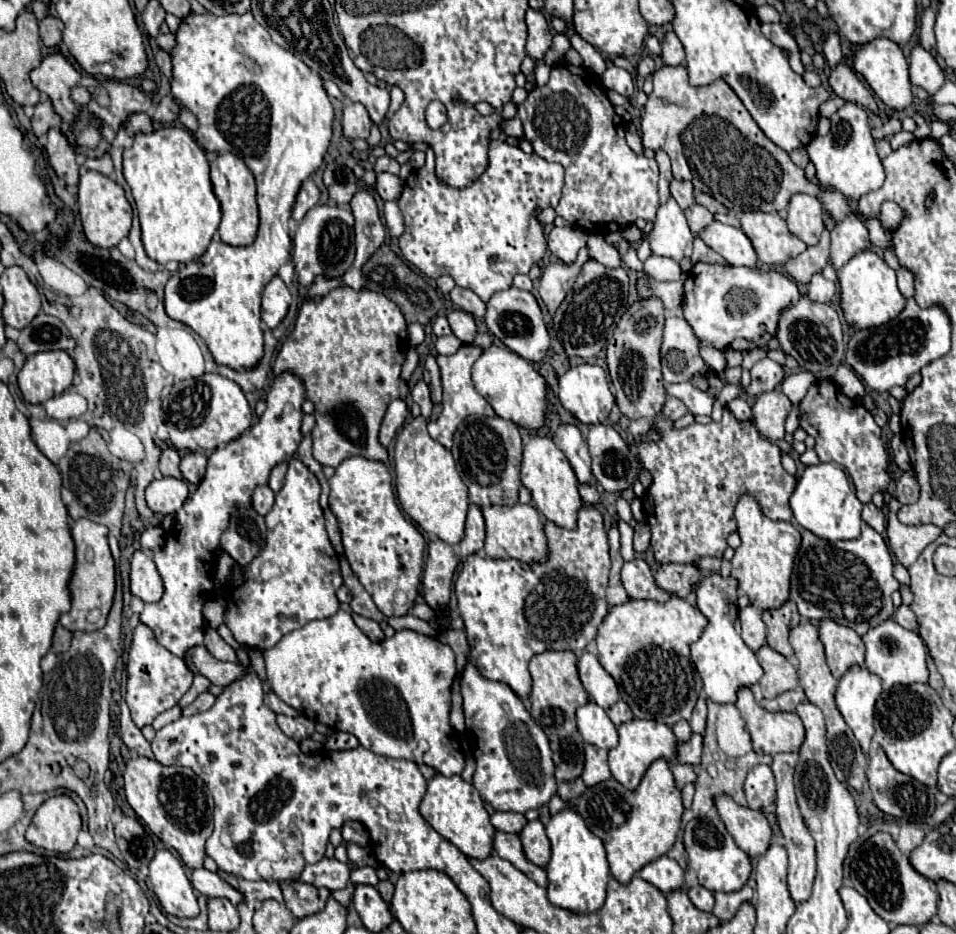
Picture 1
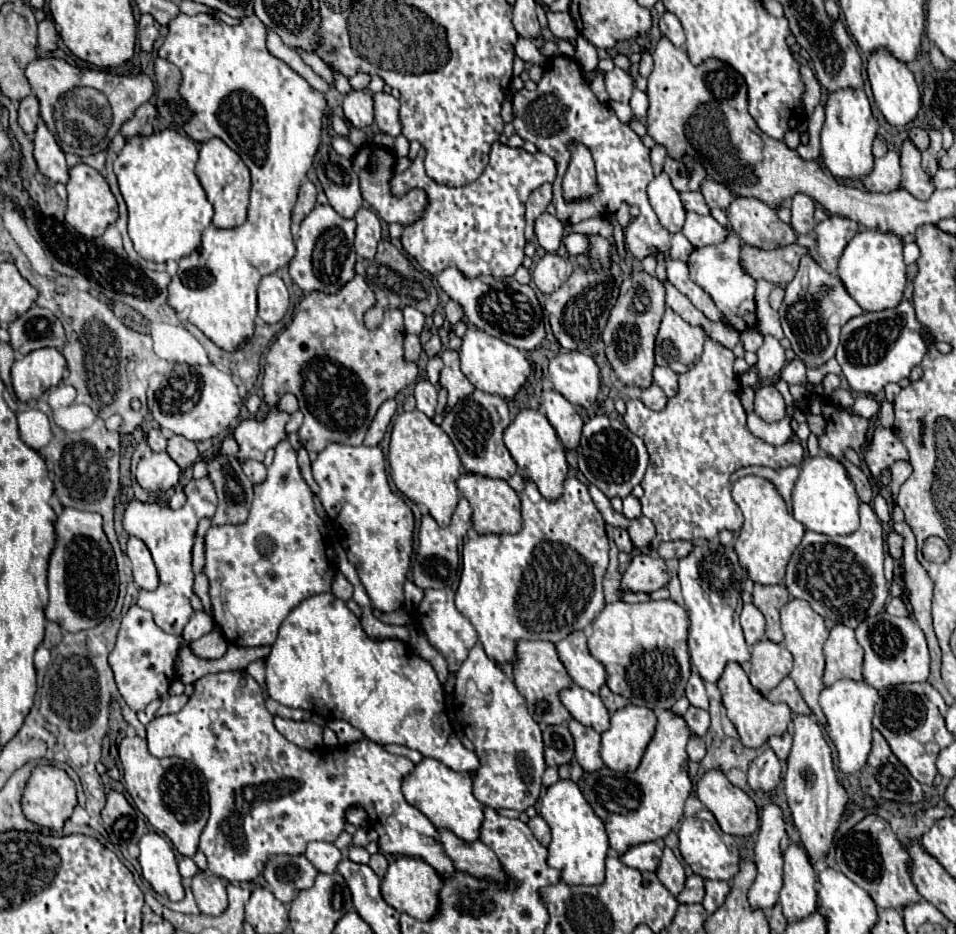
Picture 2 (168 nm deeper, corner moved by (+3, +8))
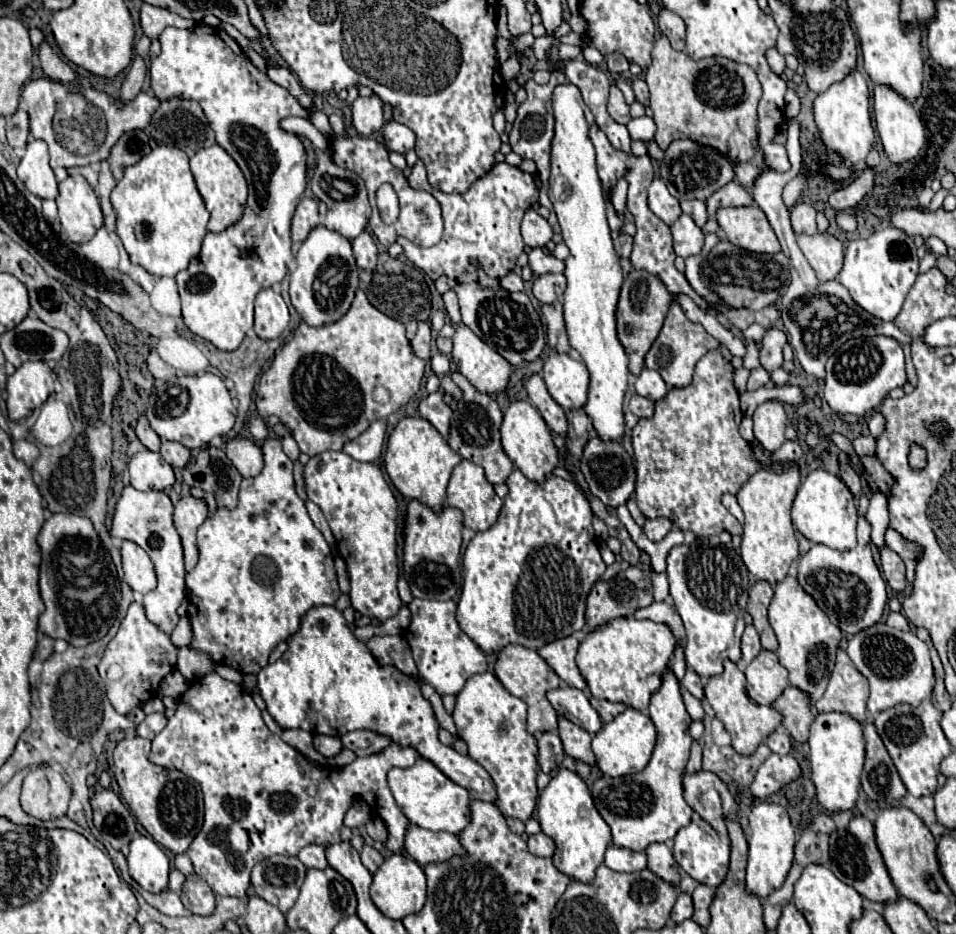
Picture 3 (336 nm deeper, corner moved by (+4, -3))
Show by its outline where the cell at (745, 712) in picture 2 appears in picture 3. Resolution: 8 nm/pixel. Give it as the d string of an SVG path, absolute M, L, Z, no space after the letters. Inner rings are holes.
M725 661L723 675L717 675L709 679L709 685L705 687L705 699L715 709L715 717L725 725L725 729L733 737L733 749L741 755L753 755L755 749L767 741L767 737L781 725L783 717L773 707L763 707L759 703L753 703L745 691L745 675L739 671L739 667L731 661Z

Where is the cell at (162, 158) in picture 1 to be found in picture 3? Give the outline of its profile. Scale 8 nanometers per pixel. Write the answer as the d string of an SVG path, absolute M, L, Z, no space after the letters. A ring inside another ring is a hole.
M169 145L155 147L139 163L125 169L123 177L117 181L111 193L111 203L117 213L117 233L133 265L141 265L157 277L175 277L179 271L187 269L193 257L199 255L201 241L207 233L209 211L205 209L205 203L195 187L193 175L189 171L189 157L185 151Z

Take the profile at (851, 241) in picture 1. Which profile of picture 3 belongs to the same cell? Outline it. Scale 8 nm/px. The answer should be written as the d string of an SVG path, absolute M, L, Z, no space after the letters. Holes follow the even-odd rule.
M831 233L799 235L797 243L821 281L835 279L843 267L845 243Z

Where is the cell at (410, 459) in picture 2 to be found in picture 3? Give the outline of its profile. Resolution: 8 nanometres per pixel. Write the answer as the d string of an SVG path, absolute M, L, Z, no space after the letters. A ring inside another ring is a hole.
M403 417L387 439L385 469L395 485L395 489L407 499L417 499L427 505L433 513L441 513L445 507L445 489L455 465L461 457L447 445L447 441L437 433L437 429L425 419Z

